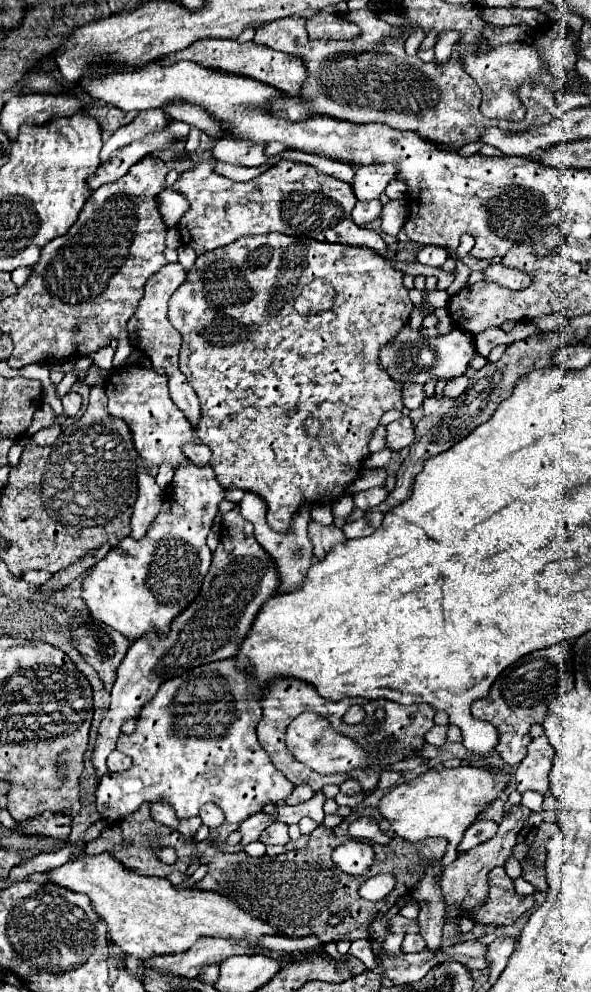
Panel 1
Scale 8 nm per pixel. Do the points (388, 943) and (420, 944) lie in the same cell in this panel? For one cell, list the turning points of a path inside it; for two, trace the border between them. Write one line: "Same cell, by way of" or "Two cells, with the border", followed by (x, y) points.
Two cells, with the border (404, 935), (404, 940), (402, 943), (402, 950), (404, 954)

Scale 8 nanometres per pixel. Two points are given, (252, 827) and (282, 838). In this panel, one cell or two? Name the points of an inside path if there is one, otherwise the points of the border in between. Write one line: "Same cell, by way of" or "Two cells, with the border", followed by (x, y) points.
Two cells, with the border (259, 840), (261, 834), (263, 833), (263, 830), (266, 830), (276, 819), (278, 819)

